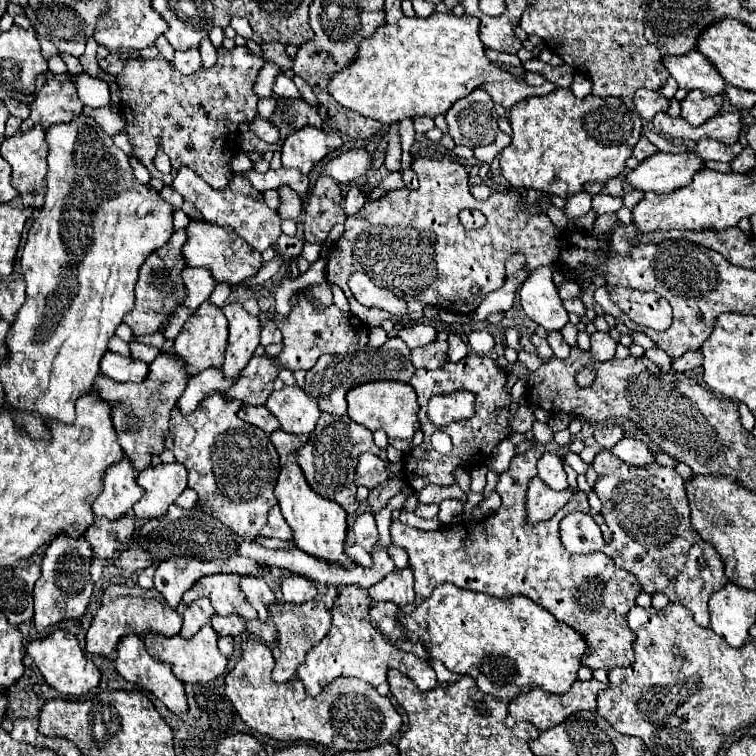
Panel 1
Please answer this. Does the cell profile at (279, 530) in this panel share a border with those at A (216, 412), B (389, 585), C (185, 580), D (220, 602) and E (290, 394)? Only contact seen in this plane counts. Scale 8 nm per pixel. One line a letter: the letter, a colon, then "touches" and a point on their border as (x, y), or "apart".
A: touches (266, 518)
B: apart
C: apart
D: apart
E: apart

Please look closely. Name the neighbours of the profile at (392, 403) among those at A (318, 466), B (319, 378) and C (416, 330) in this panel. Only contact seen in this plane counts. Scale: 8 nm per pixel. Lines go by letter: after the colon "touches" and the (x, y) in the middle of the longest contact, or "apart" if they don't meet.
A: touches (358, 423)
B: touches (371, 381)
C: apart

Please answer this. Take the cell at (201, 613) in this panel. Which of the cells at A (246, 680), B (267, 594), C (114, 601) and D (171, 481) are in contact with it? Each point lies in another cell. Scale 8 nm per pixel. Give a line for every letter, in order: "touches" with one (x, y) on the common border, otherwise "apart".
A: apart
B: apart
C: touches (181, 625)
D: apart

